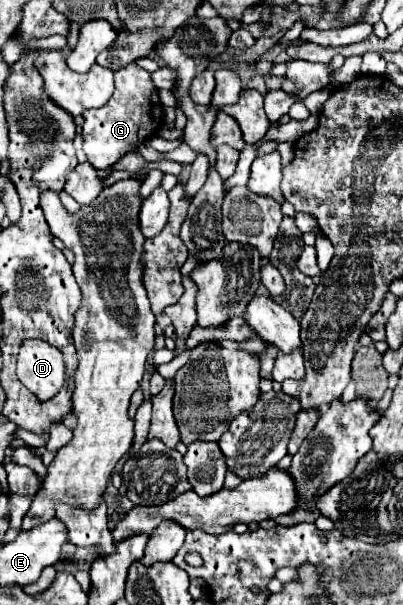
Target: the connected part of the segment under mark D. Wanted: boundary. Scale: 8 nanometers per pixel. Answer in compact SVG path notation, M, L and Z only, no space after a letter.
M25 340L19 350L17 372L37 400L49 400L65 382L63 354L43 340Z

